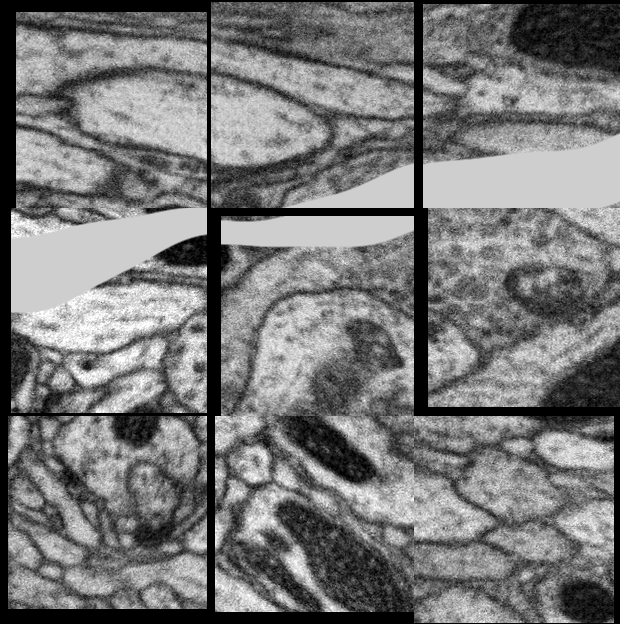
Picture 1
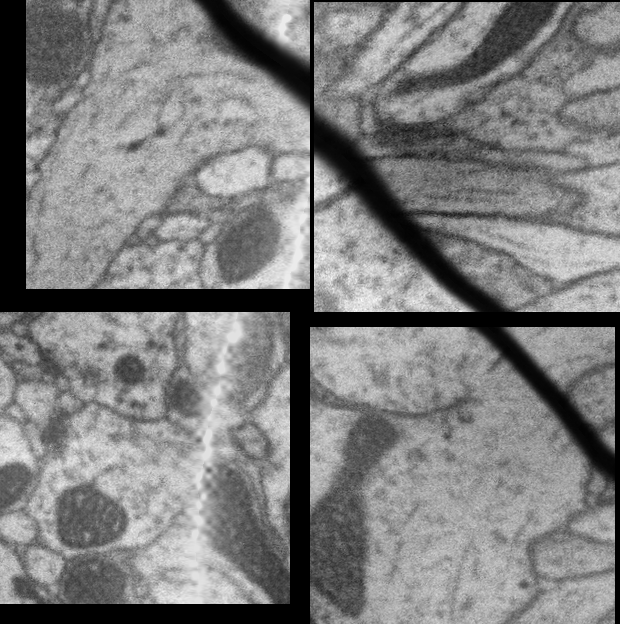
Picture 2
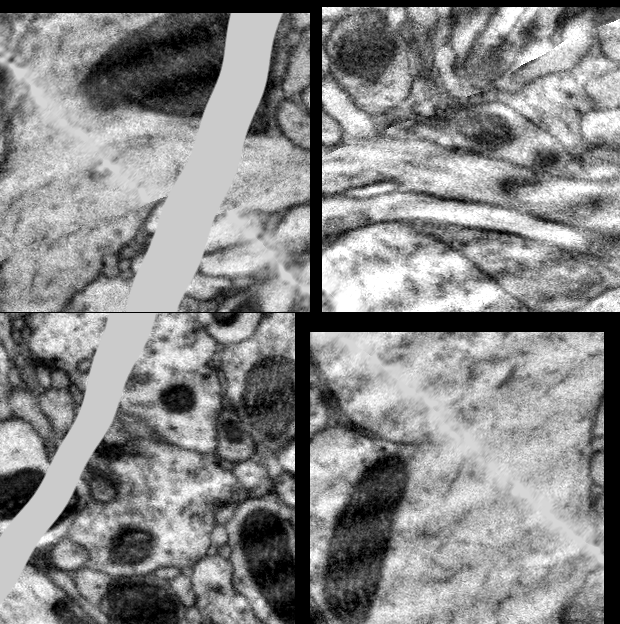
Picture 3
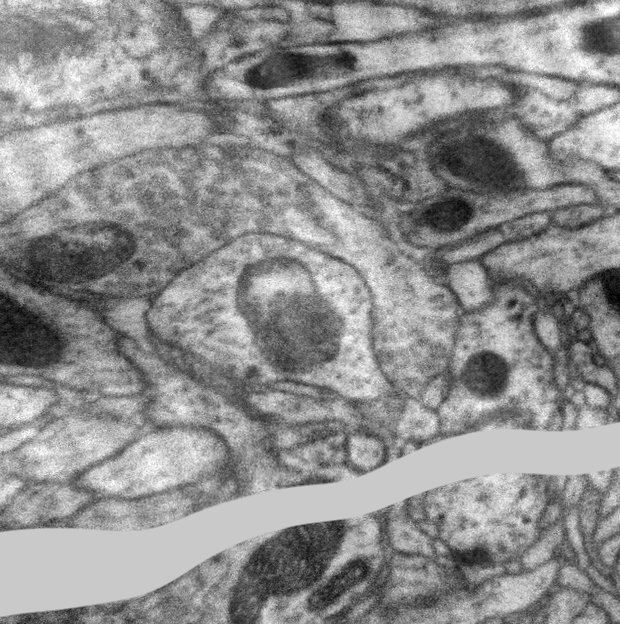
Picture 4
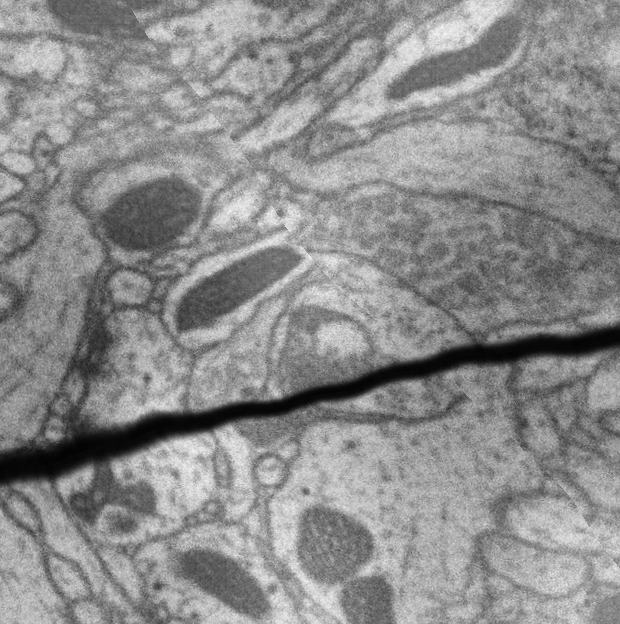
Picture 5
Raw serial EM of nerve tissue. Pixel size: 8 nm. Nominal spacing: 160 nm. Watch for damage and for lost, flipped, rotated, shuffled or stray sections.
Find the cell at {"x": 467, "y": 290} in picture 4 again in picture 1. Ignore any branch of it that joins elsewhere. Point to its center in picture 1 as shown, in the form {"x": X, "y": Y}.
{"x": 151, "y": 351}

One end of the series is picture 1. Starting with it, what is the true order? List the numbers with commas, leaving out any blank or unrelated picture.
1, 4, 5, 2, 3

